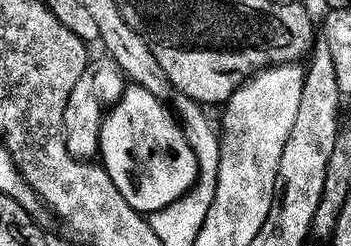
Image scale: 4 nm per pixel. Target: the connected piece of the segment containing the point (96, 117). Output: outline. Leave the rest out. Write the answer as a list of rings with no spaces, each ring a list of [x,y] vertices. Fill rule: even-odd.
[[[93,59],[88,67],[82,70],[82,78],[74,82],[74,90],[70,90],[70,98],[66,98],[66,110],[62,114],[66,150],[70,150],[76,160],[85,162],[91,161],[99,153],[100,127],[104,124],[106,110],[120,101],[126,87],[123,70],[112,59],[101,59]]]

